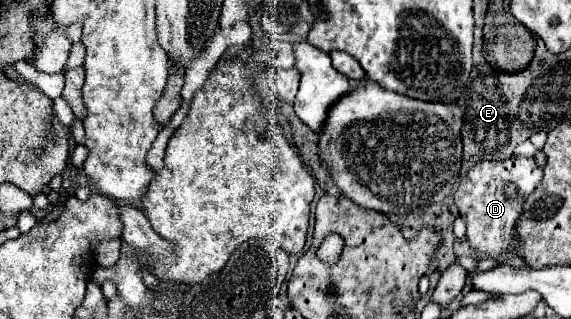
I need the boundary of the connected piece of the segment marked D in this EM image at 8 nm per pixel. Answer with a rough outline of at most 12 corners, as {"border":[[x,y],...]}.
{"border":[[479,161],[455,191],[479,255],[513,255],[511,235],[543,167]]}

